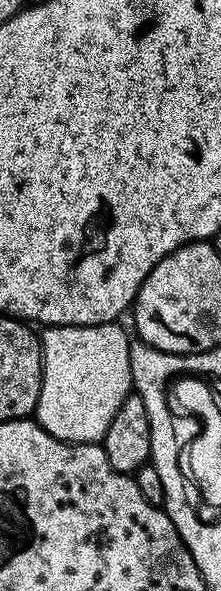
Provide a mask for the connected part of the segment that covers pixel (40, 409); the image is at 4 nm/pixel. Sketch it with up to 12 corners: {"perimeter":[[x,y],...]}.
{"perimeter":[[116,322],[50,326],[35,421],[104,437],[133,393]]}

